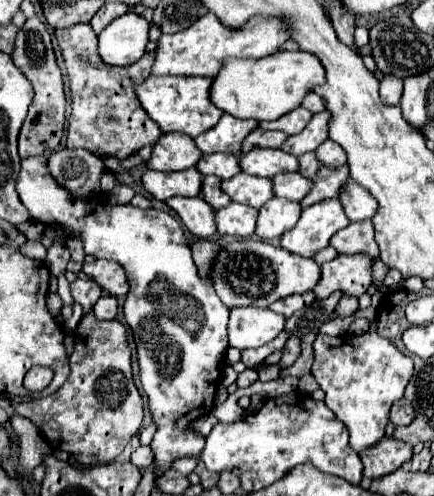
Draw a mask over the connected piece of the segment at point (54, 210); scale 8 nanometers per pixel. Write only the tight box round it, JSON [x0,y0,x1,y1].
[17,156,229,476]

